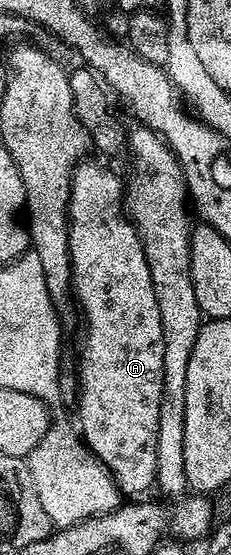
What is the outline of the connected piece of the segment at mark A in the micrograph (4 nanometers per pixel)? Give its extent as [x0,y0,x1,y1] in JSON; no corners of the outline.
[67,158,163,498]

